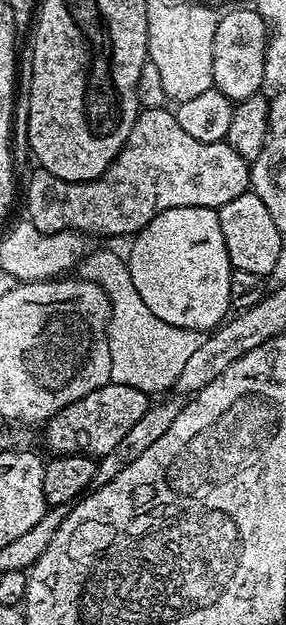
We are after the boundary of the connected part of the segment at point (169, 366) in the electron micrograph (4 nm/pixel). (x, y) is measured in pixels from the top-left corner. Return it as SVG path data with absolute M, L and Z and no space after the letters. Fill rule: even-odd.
M97 249L80 262L80 276L93 281L105 292L109 300L109 350L111 351L110 382L115 385L135 387L150 395L172 390L179 379L179 371L187 367L191 354L199 351L206 334L200 329L171 327L163 323L143 303L135 283L131 283L131 271L126 258L109 249Z

